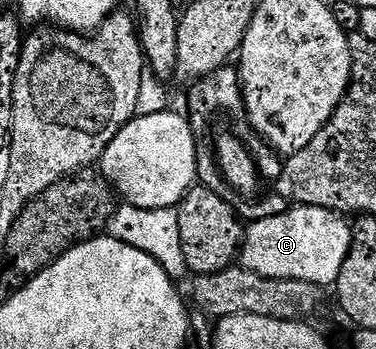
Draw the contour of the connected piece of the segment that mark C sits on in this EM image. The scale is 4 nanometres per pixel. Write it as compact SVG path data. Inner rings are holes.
M292 206L273 217L256 219L246 228L241 244L241 263L266 279L292 279L316 283L321 289L337 281L351 244L348 220L323 207Z

